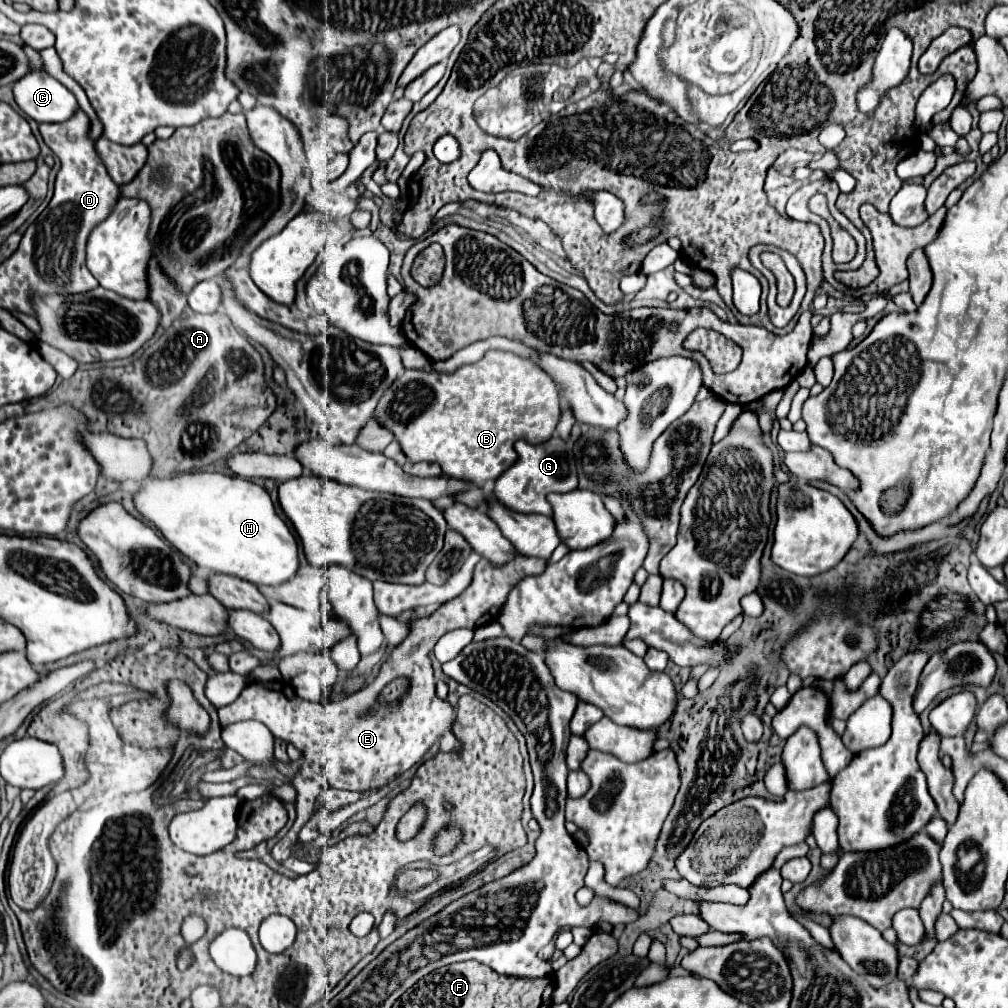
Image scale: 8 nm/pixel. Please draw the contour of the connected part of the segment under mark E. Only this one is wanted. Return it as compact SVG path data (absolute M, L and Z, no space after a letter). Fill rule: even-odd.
M514 555L514 559L506 565L494 565L482 557L474 569L472 583L458 597L442 603L430 617L412 621L410 635L392 651L388 661L382 663L378 677L370 685L354 695L344 697L342 701L326 703L326 733L322 733L322 715L316 711L322 709L322 705L298 699L294 687L284 681L254 681L246 685L234 703L218 709L220 725L226 727L232 723L256 719L264 723L274 737L292 743L302 753L304 765L312 765L314 771L322 773L330 785L348 791L376 791L420 763L432 747L436 747L440 753L456 751L452 749L454 739L458 741L452 733L456 711L448 701L436 695L434 669L428 659L428 653L434 649L436 641L452 629L476 629L496 621L510 587L514 587L514 583L518 583L522 577L538 575L544 569L546 561L538 557ZM396 677L410 679L408 695L396 707L378 705L378 693Z

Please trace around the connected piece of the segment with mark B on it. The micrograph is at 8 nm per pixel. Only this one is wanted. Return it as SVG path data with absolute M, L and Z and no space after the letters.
M488 351L480 361L462 365L450 375L426 369L406 369L402 379L382 395L376 415L384 427L394 431L402 451L412 463L434 461L442 467L444 475L482 487L486 481L498 479L518 461L518 453L514 451L518 439L526 439L532 445L546 443L546 439L554 435L562 411L554 381L536 363L514 353Z

